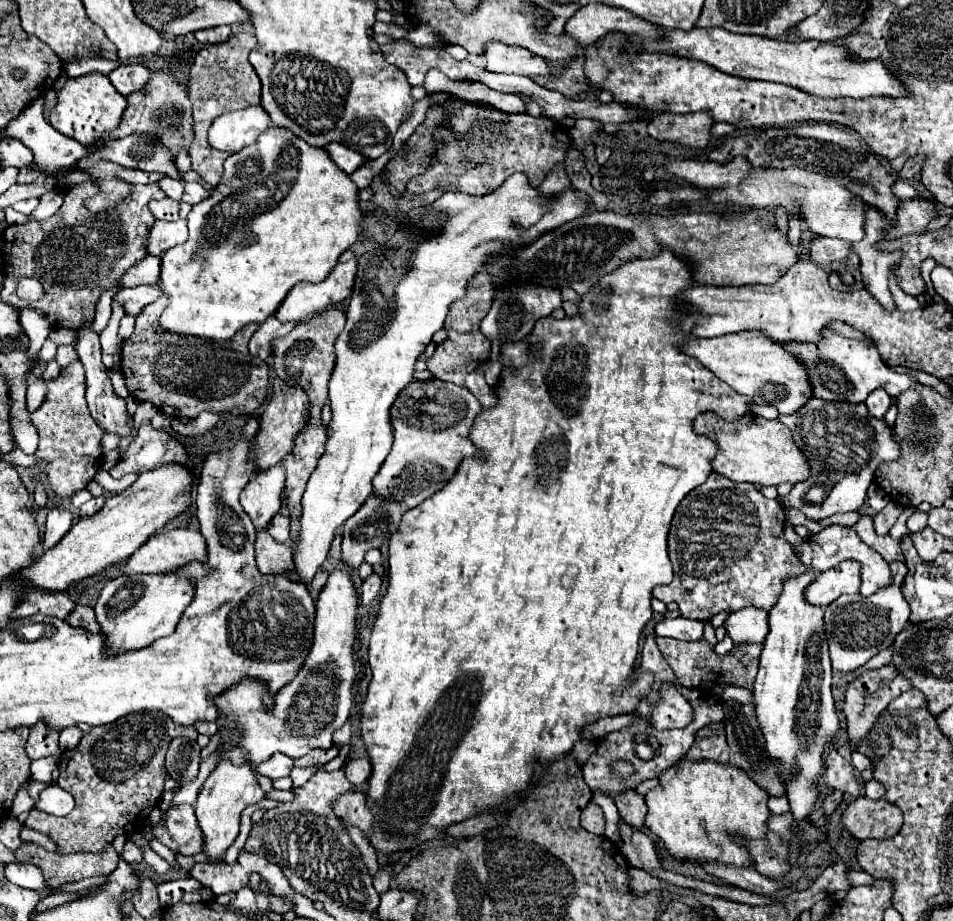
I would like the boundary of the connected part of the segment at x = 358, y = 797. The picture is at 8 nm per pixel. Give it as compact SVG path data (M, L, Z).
M360 790L342 794L334 804L334 814L344 822L362 828L364 834L368 834L368 830L372 828L372 814L366 808L366 796Z

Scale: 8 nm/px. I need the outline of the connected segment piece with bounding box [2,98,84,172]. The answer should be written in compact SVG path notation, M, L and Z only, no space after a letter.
M42 98L34 100L30 106L26 106L20 112L18 118L8 122L6 130L2 130L2 136L4 138L22 138L22 142L32 150L34 162L44 172L64 172L64 170L70 170L84 156L84 146L82 144L76 144L76 140L68 140L68 136L60 136L60 132L56 132L48 124L48 120L44 118L44 112L42 112Z

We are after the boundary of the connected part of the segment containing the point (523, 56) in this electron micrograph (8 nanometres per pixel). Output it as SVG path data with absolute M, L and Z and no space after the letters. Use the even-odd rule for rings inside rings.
M490 42L486 46L486 70L502 74L520 74L520 76L550 76L550 64L544 58L532 54L530 50L518 46L506 46Z

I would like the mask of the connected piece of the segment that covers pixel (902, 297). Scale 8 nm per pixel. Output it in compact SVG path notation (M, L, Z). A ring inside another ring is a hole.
M890 276L890 292L892 292L892 296L894 296L894 302L896 302L896 306L900 308L900 311L912 311L916 310L918 306L920 306L920 302L916 300L916 298L912 298L912 296L908 296L908 294L904 294L898 286L896 286L896 282L894 282L894 276Z

